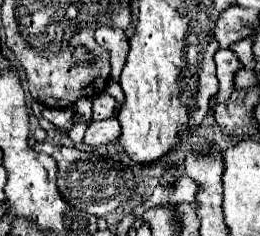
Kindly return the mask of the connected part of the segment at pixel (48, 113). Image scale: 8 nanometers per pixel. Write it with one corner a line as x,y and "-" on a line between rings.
44,107
42,113
40,113
40,117
46,119
46,121
50,121
50,123
54,123
54,125
58,125
60,129
66,131
66,127
70,127
72,109
70,107
68,109
48,109
48,107

